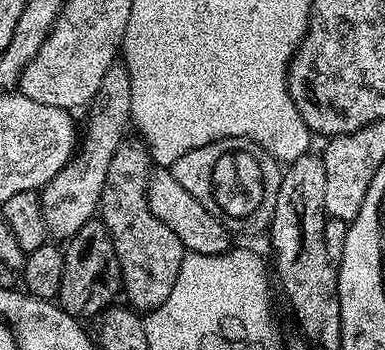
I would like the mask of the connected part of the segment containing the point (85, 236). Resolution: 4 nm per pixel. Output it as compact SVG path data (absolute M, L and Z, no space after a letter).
M98 219L86 222L67 240L63 254L64 271L56 298L58 305L77 319L99 316L111 304L110 299L121 292L122 271L106 226Z

